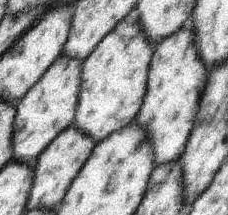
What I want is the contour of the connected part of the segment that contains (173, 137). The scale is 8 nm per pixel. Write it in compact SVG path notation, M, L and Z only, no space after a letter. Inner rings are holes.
M189 24L155 44L148 65L147 92L134 122L147 130L156 165L178 160L182 154L198 112L206 74L195 50L195 34Z

